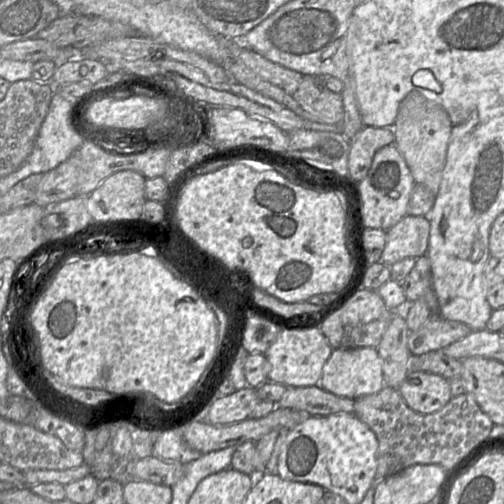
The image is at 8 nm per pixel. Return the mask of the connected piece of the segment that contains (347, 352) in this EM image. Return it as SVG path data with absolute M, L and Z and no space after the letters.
M377 348L334 349L323 366L318 386L327 392L353 400L380 392L384 387L383 360Z

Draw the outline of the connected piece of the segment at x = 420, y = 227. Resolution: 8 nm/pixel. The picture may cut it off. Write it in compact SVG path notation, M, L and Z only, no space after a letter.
M406 215L387 230L381 262L390 267L405 258L419 258L426 255L429 233L429 217Z

